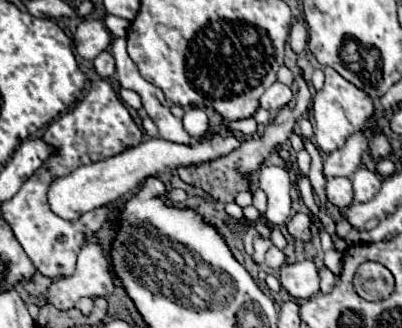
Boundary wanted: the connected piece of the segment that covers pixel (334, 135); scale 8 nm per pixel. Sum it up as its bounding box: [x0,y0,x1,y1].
[313,66,375,154]

